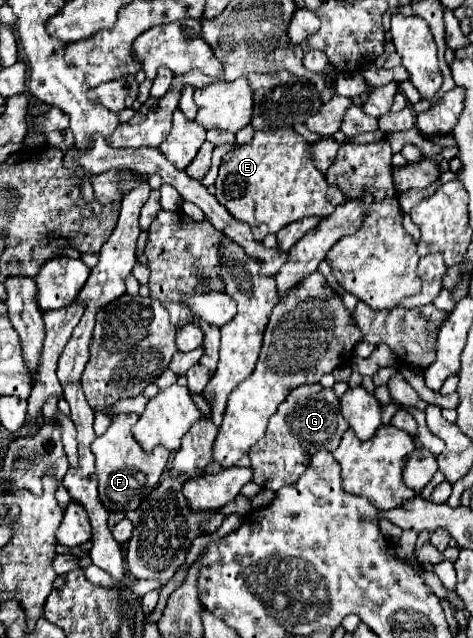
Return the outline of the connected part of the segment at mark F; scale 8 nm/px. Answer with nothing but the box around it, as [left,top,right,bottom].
[92,413,170,511]

